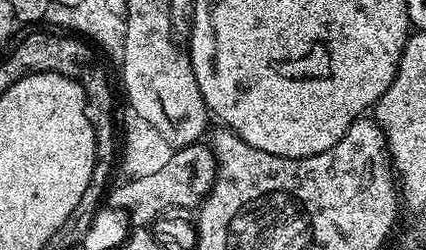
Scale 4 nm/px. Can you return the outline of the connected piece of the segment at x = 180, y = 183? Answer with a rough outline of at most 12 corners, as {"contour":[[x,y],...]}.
{"contour":[[202,141],[109,192],[146,229],[169,207],[201,208],[218,158]]}

